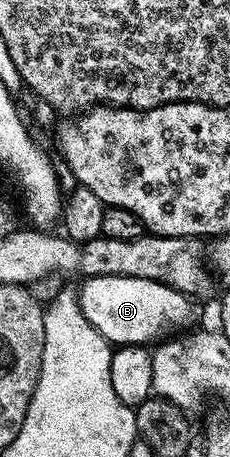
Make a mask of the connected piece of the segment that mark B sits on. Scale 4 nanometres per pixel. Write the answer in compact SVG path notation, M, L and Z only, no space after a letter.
M96 276L86 278L81 290L77 291L78 303L92 328L100 332L107 342L115 347L119 346L146 346L157 343L159 340L169 339L171 336L190 332L199 325L198 310L194 307L195 299L191 295L172 288L167 282L157 282L136 276Z

